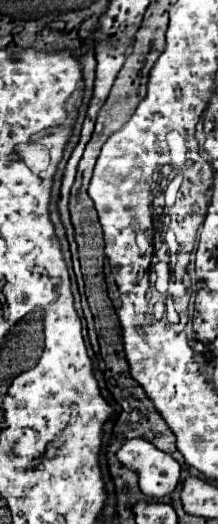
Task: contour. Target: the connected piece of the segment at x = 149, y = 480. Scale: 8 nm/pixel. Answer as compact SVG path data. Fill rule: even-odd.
M128 440L116 456L126 468L138 474L140 490L148 498L164 498L172 494L180 482L180 464L172 454L158 450L148 440Z

